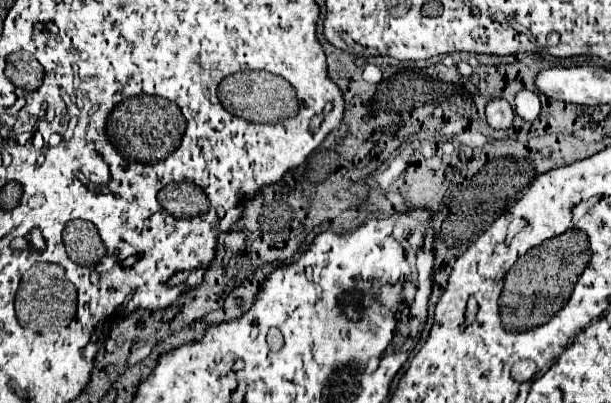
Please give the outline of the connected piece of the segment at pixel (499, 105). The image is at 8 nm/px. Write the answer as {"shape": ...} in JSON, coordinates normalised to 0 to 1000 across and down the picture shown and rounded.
{"shape":[[[805,246],[795,261],[795,285],[805,320],[833,320],[843,290],[840,268],[827,246]]]}

